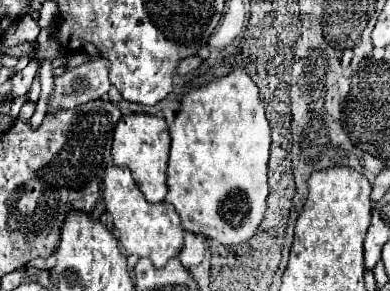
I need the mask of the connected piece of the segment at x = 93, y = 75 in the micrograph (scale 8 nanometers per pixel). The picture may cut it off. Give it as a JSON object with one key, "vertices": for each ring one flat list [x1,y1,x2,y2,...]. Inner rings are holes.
{"vertices":[[95,59,93,63,83,63,55,77,47,113,53,115,59,109,75,109,77,105,99,99,109,89,111,81,105,61]]}

